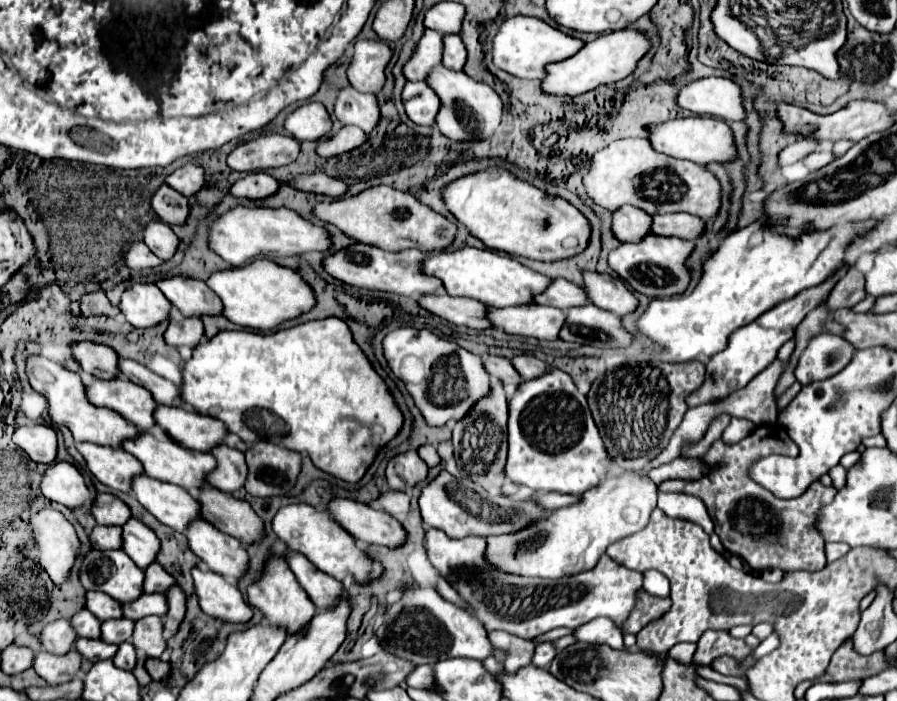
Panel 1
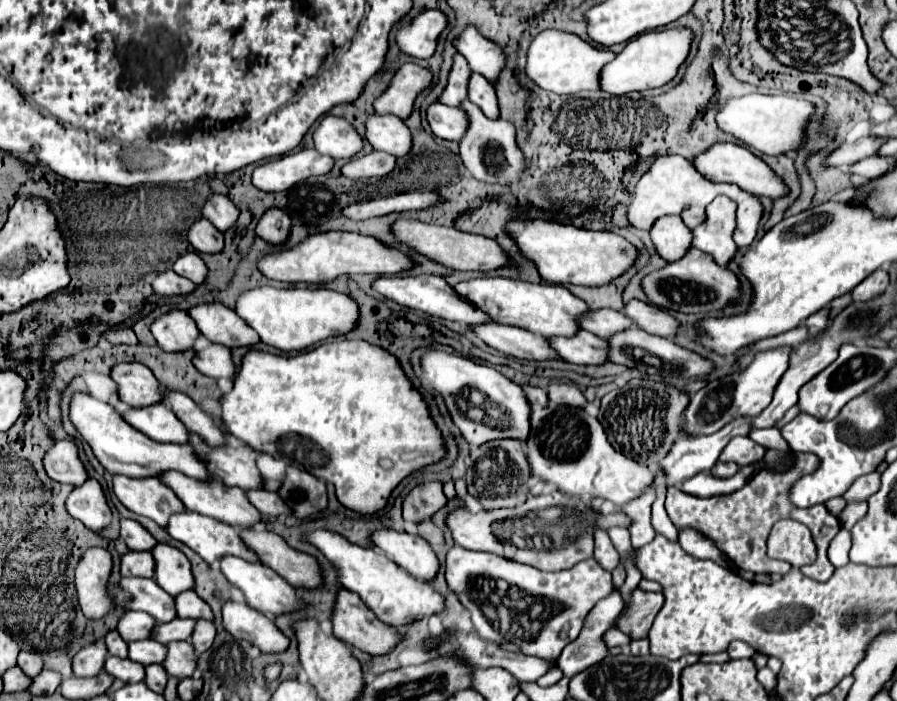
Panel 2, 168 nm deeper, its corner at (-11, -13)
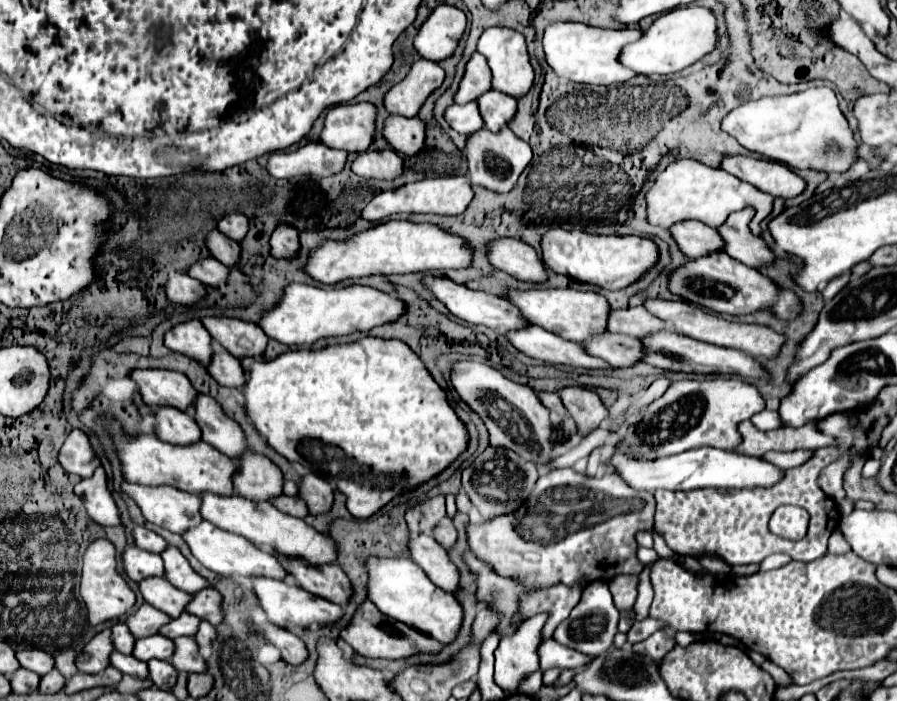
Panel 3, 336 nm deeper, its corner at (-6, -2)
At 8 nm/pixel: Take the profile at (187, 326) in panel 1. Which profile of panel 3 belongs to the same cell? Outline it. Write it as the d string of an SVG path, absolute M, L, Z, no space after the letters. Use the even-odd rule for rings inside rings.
M216 351L212 357L212 363L208 367L208 373L220 383L222 387L230 389L244 389L246 385L246 373L238 359L230 357L228 351Z

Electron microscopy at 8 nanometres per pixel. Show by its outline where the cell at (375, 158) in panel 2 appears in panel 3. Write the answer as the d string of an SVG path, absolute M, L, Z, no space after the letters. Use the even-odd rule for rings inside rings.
M364 151L352 163L352 171L366 179L392 181L402 175L404 159L396 151Z

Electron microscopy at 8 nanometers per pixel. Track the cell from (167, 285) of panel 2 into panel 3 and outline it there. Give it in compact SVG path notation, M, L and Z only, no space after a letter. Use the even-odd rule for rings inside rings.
M174 273L168 283L166 283L166 295L172 303L178 303L178 305L196 305L198 301L202 301L208 293L206 293L206 287L192 279L190 275L184 275L184 273Z

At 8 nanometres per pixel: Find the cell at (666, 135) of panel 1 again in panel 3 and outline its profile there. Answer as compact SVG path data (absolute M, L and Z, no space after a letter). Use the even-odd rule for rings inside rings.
M730 157L722 161L722 169L738 177L740 181L746 181L756 189L780 199L798 197L806 189L806 181L778 161L754 157Z

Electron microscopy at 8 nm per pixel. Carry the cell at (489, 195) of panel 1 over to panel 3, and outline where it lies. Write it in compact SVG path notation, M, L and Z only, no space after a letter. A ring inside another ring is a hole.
M564 227L550 229L542 239L544 265L556 273L568 275L582 283L592 283L602 289L618 291L640 281L660 259L654 241L644 237L616 235L586 235L582 231L566 231Z

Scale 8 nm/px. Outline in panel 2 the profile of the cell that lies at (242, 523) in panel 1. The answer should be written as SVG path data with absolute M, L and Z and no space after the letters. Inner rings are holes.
M241 528L241 540L259 556L259 562L273 568L291 586L315 588L321 582L317 560L297 552L287 542L267 528Z

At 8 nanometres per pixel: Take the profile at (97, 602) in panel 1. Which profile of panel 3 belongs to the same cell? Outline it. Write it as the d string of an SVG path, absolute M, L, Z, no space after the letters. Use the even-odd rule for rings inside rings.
M144 603L134 615L128 617L126 625L128 625L128 629L132 631L132 635L134 635L136 639L142 639L142 637L156 635L156 633L160 631L160 627L164 627L164 625L170 623L170 621L172 621L172 619L170 619L166 613L162 613L162 611L154 609L152 605Z

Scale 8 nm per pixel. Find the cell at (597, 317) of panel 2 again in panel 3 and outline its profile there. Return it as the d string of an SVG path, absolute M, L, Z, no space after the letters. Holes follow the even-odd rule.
M644 307L614 309L610 313L610 331L612 333L622 333L622 335L632 335L636 339L642 339L646 335L652 335L652 333L658 333L664 329L668 329L668 325Z

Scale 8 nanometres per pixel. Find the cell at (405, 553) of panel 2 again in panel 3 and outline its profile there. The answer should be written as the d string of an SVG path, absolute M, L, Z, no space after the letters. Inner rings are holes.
M418 535L416 539L410 539L410 557L424 567L434 585L452 595L460 591L458 567L450 561L448 551L434 537Z

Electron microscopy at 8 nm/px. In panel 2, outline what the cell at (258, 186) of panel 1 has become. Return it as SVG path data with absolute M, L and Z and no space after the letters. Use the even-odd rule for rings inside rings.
M273 206L273 208L267 208L267 210L263 212L263 216L261 216L259 222L257 222L255 232L257 232L263 240L267 240L267 242L271 242L271 244L281 244L281 242L287 238L289 228L291 228L291 218L289 218L289 214L287 214L285 210L281 210L281 208Z

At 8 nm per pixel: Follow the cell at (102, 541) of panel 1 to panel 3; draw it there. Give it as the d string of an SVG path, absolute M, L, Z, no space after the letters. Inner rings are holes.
M126 547L124 551L124 569L130 579L136 583L148 577L164 577L164 563L160 555L150 555L138 547Z

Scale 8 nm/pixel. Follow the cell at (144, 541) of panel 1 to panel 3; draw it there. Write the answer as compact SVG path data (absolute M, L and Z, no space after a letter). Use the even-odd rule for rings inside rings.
M168 547L164 553L162 553L162 559L164 559L164 565L166 565L166 579L170 583L174 583L174 587L186 591L186 593L198 593L206 587L212 587L208 579L204 579L202 575L198 575L190 563L186 561L186 557L182 557L182 553L176 549L176 547Z

